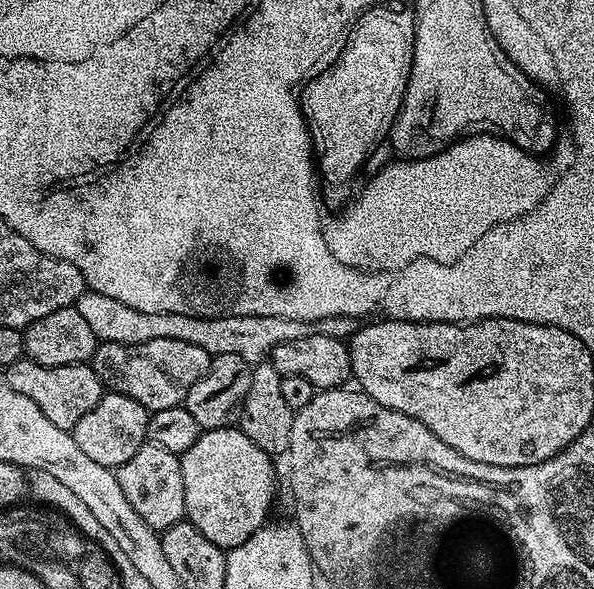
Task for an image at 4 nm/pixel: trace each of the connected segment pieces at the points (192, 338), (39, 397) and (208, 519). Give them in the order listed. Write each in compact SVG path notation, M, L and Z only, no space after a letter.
M86 290L76 300L75 308L89 323L101 343L118 342L124 345L140 345L154 338L177 338L202 346L209 355L238 354L251 364L263 361L282 342L297 341L312 336L349 339L360 327L357 317L338 315L334 318L315 320L312 323L301 320L273 318L266 315L219 316L216 319L202 319L184 314L144 314L125 306L116 298Z
M27 358L7 365L3 369L6 374L6 382L18 390L18 394L26 394L54 426L62 426L71 430L78 422L82 422L83 416L90 414L94 406L105 394L105 387L98 378L98 374L87 363L70 364L62 366L42 366Z
M210 428L201 431L198 442L180 456L182 466L182 490L184 491L184 515L187 523L194 525L214 546L222 549L237 548L269 519L272 499L276 496L276 468L273 457L262 446L254 446L250 438L239 428Z

